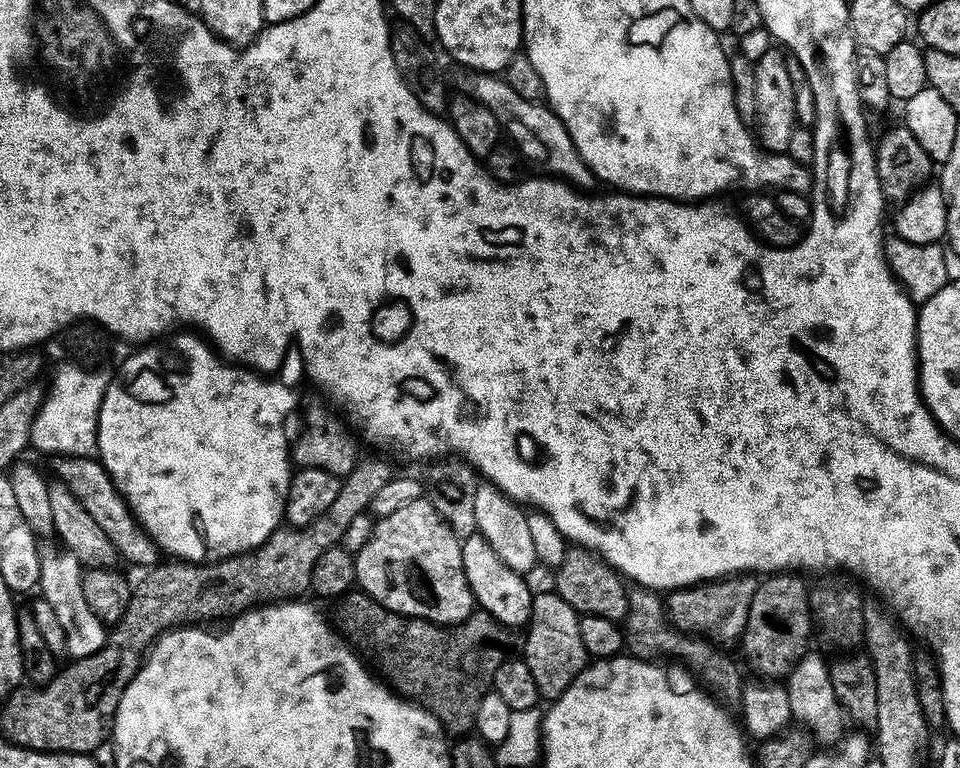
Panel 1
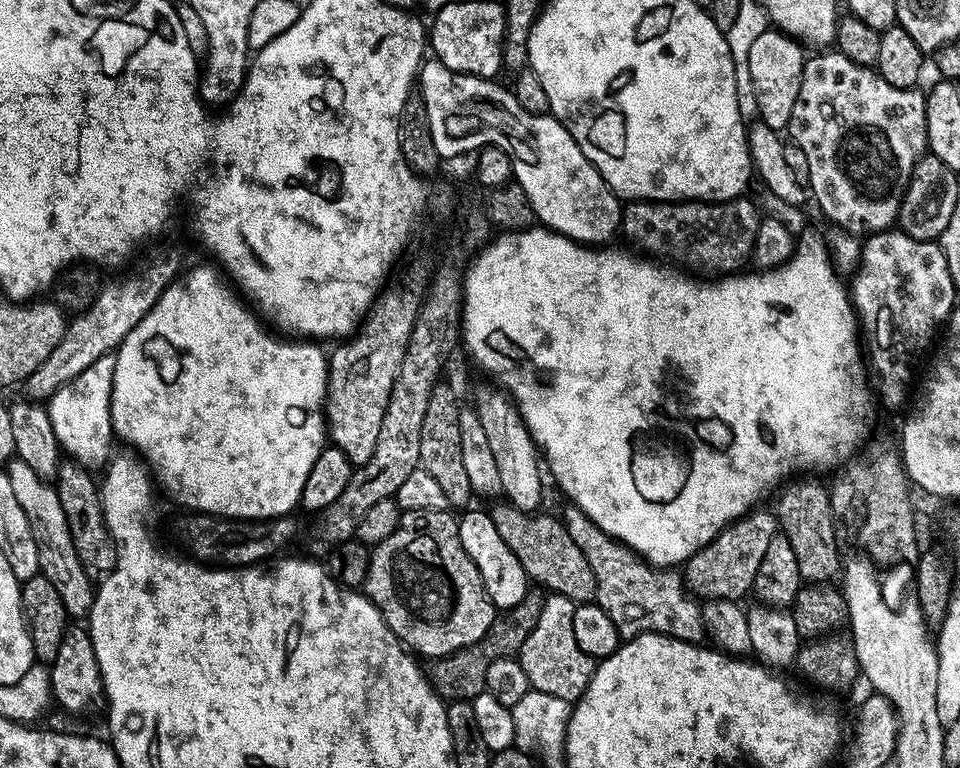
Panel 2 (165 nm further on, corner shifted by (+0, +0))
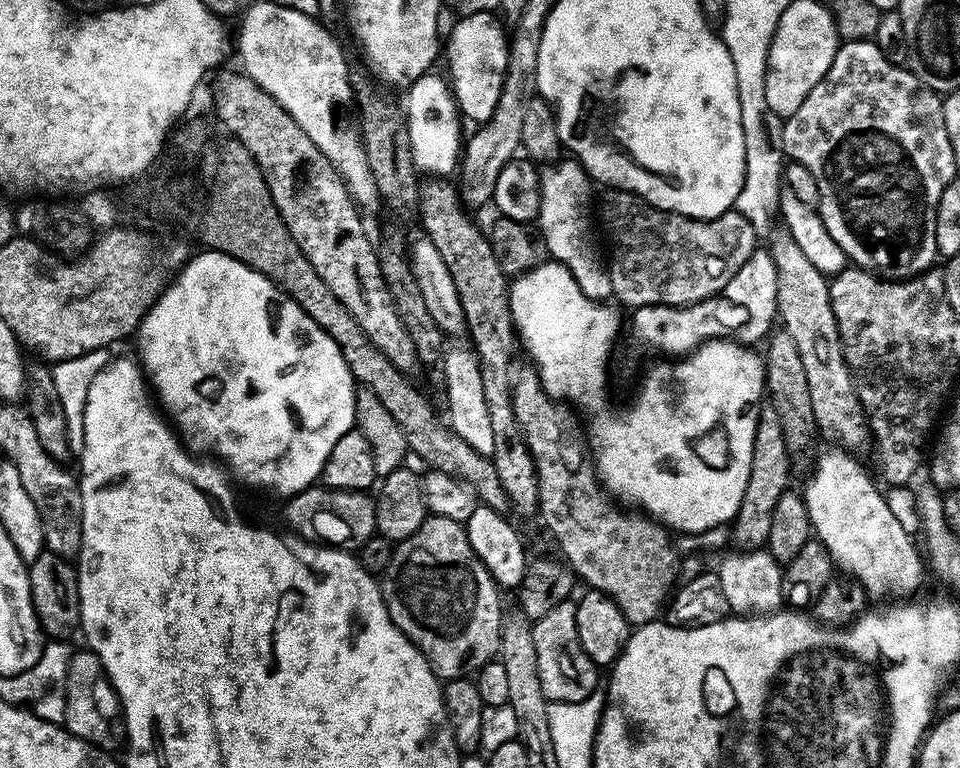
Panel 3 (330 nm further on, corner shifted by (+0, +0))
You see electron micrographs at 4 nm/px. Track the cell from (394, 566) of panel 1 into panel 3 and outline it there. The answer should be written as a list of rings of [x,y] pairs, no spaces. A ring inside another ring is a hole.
[[[425,516],[410,538],[393,547],[379,586],[394,626],[428,659],[441,681],[471,677],[483,664],[497,659],[502,592],[474,554],[465,525],[450,518]]]

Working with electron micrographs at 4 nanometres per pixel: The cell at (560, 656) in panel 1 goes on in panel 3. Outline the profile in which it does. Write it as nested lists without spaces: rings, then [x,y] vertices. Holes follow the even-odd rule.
[[[569,598],[558,602],[554,610],[542,614],[542,618],[533,623],[532,630],[538,658],[538,678],[541,679],[546,700],[565,704],[582,702],[590,698],[590,694],[598,688],[596,684],[598,665],[589,658],[586,650],[582,650],[582,642],[578,642],[576,600]]]

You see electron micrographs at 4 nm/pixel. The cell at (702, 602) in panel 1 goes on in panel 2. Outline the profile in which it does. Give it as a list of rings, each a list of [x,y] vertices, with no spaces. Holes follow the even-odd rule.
[[[764,506],[757,507],[733,524],[726,525],[714,539],[706,546],[698,549],[689,560],[682,565],[682,579],[691,595],[701,601],[709,600],[732,600],[743,601],[744,595],[752,592],[752,583],[758,574],[758,566],[762,566],[762,558],[766,555],[766,549],[770,546],[770,538],[778,535],[778,521],[775,511],[764,509]]]

